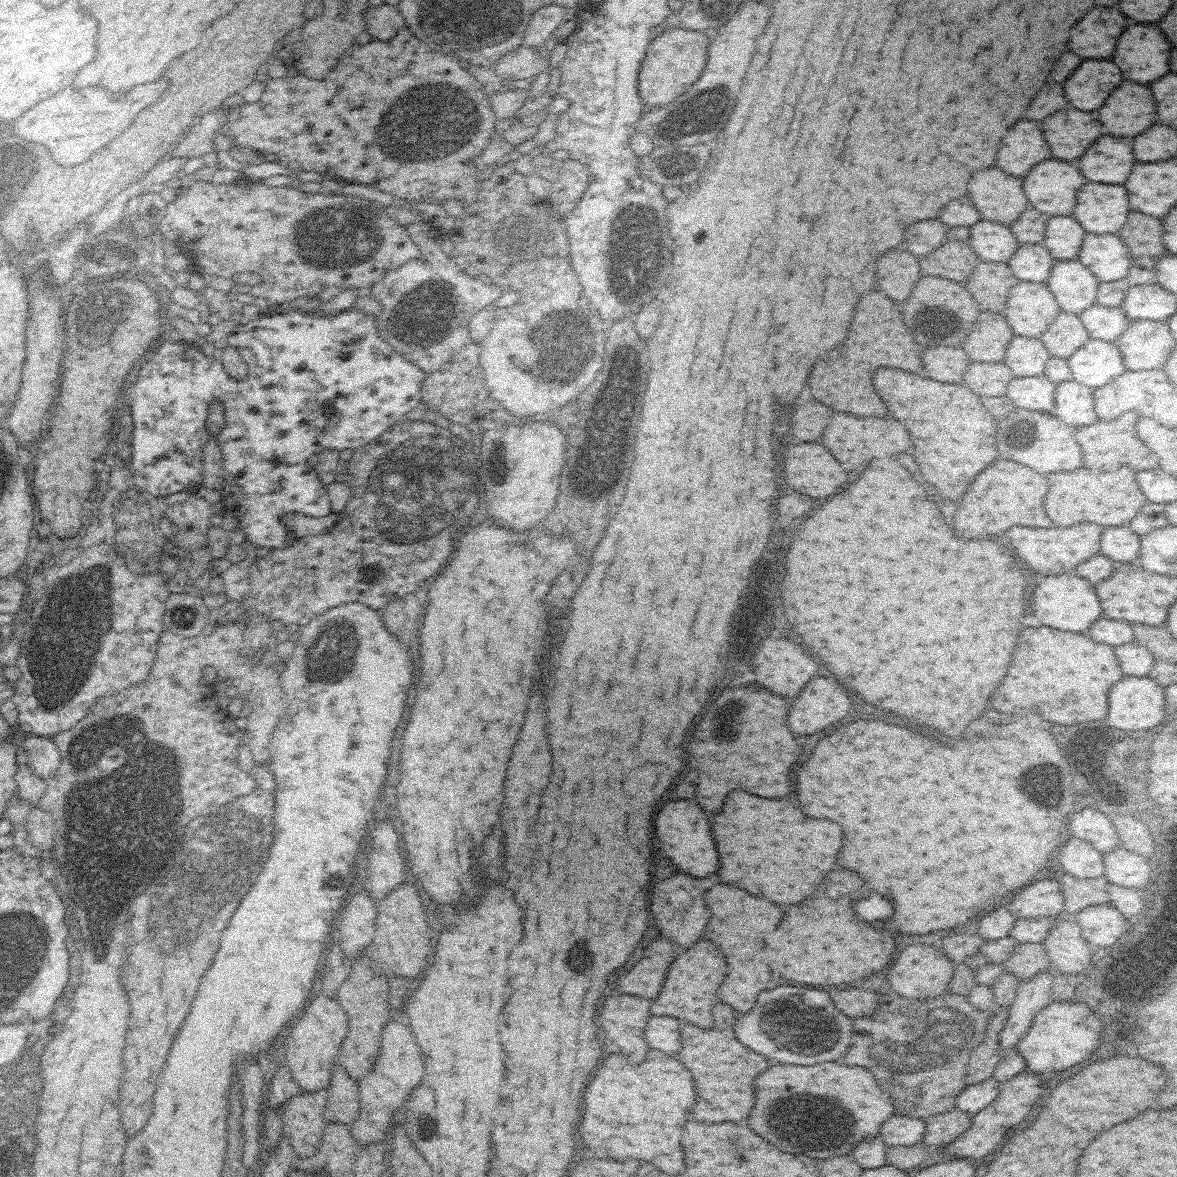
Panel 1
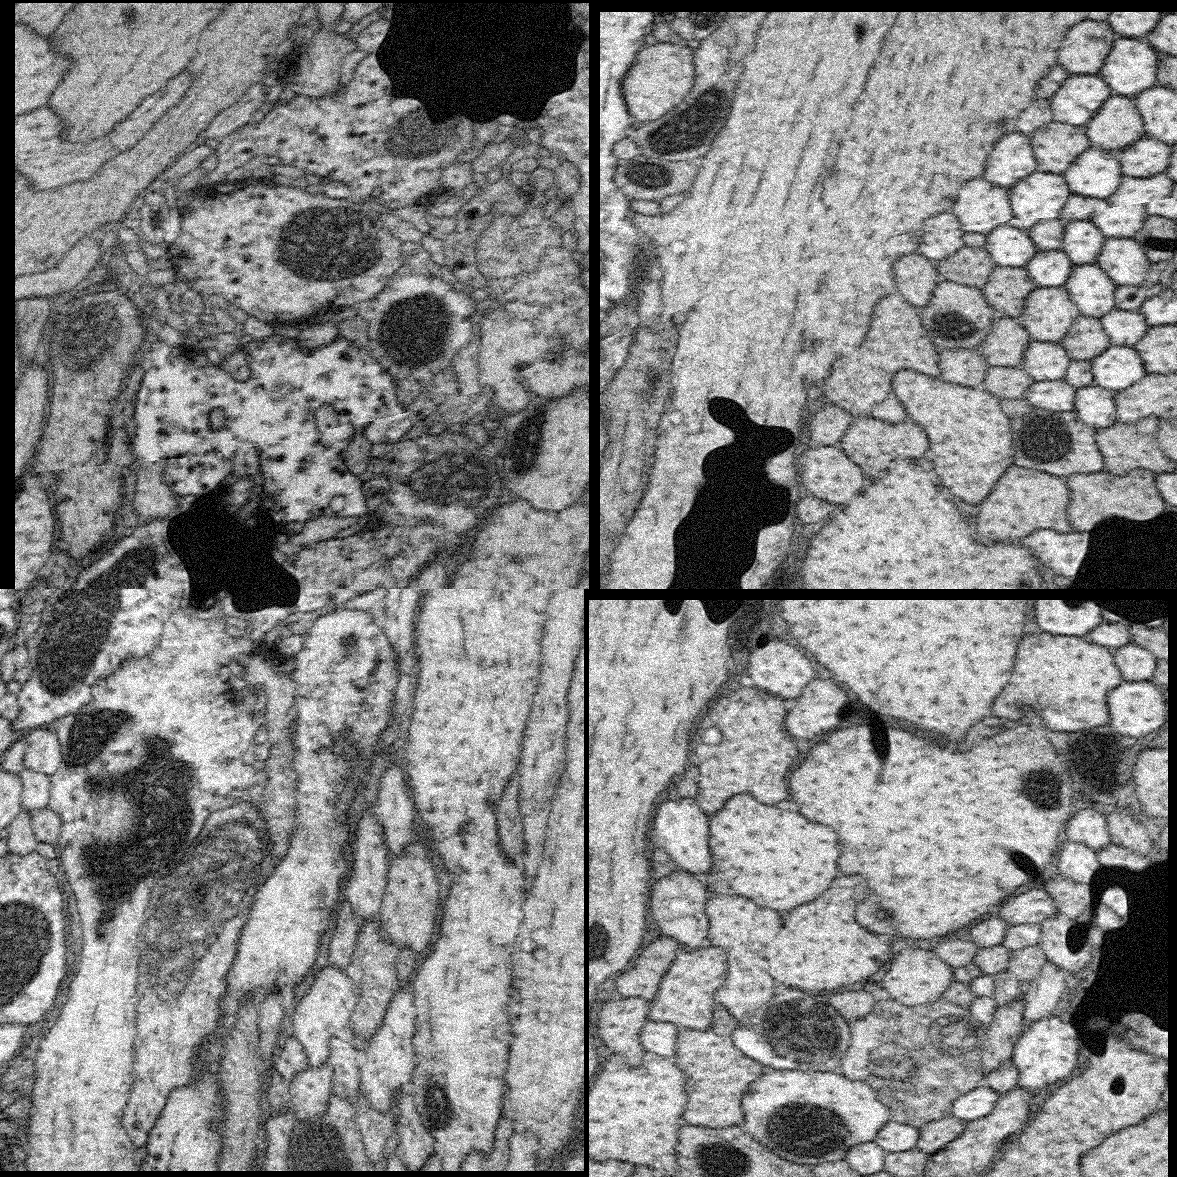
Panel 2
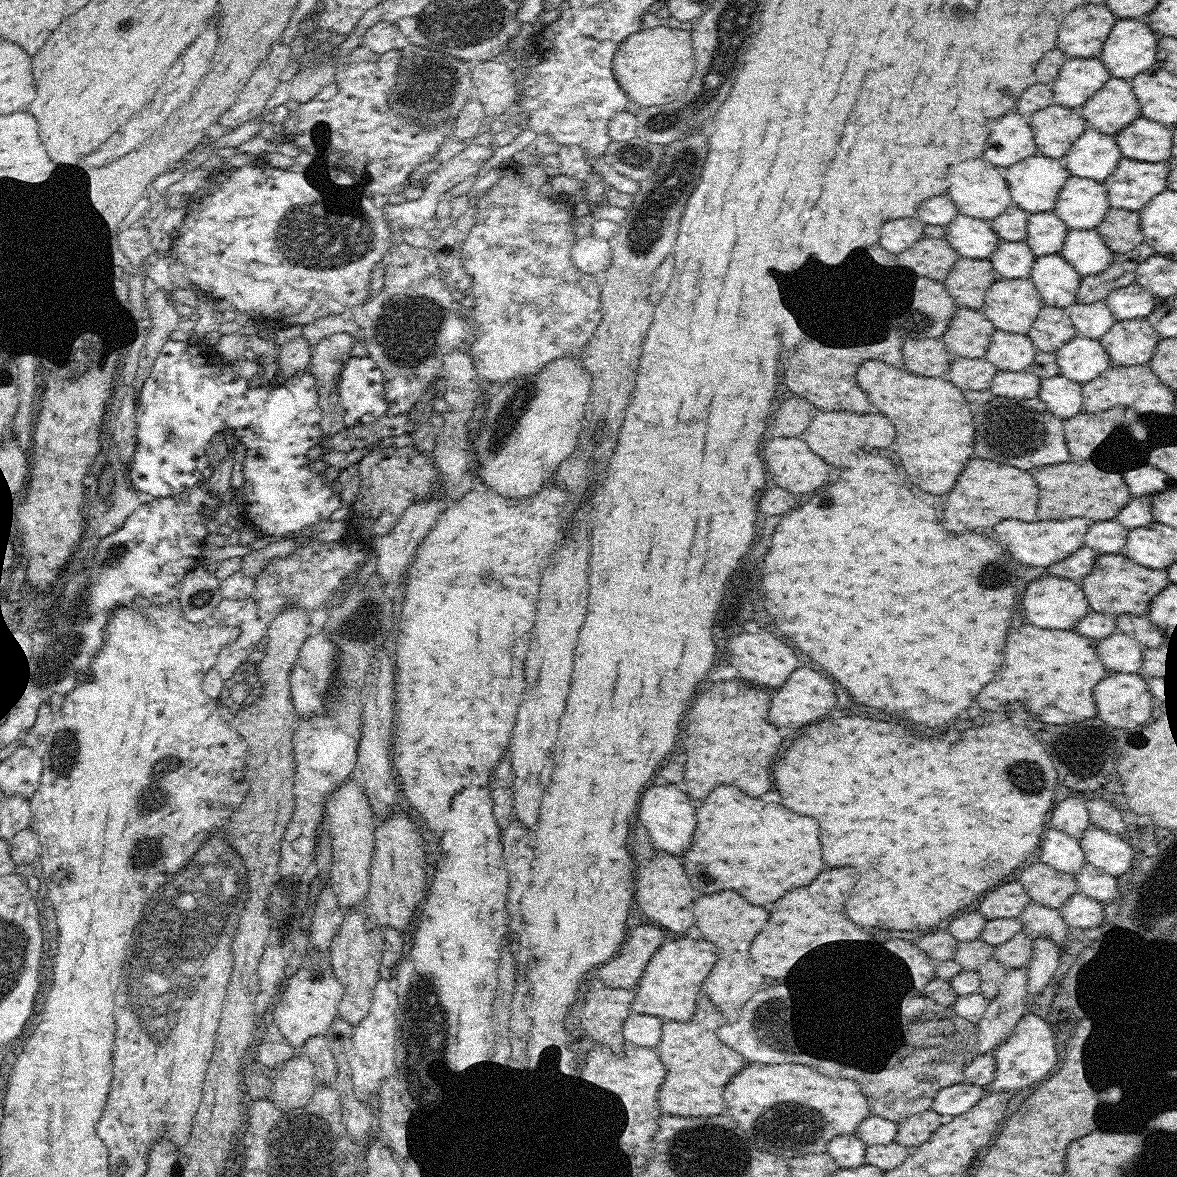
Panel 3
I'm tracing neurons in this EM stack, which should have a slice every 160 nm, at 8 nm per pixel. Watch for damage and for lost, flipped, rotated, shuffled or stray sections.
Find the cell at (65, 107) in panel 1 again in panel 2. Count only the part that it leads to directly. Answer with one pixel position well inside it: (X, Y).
(32, 143)

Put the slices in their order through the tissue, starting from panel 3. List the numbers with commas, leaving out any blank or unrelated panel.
3, 2, 1

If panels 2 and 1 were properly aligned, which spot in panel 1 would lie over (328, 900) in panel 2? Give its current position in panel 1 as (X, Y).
(316, 911)

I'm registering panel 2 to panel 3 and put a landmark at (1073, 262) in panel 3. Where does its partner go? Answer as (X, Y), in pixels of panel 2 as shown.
(1100, 269)

